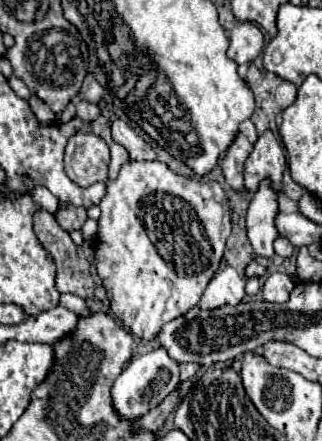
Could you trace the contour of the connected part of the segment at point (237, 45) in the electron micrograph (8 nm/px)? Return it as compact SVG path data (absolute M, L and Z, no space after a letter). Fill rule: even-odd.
M242 22L236 24L230 30L230 48L228 48L228 58L234 60L236 64L252 62L264 46L264 36L260 28L252 22Z

